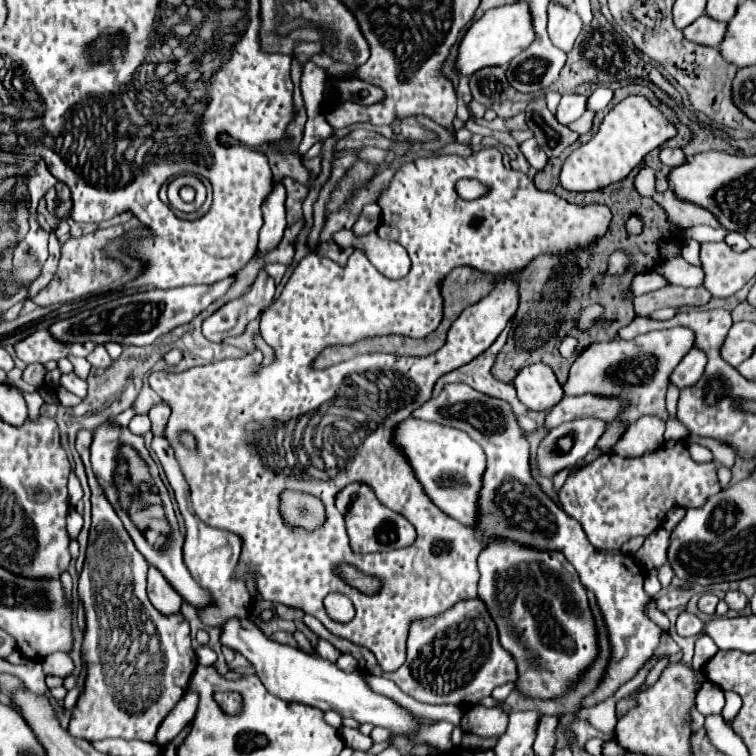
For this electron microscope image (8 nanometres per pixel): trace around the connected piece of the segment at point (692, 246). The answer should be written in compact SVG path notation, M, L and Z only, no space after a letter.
M688 240L688 242L686 242L686 246L682 248L682 256L684 256L690 264L700 266L700 258L698 258L698 242Z

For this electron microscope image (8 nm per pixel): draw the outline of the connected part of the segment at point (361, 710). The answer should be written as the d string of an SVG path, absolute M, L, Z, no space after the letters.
M236 618L236 620L228 620L228 624L222 624L220 642L222 642L222 646L228 646L228 648L240 652L254 666L256 676L266 686L266 690L286 702L302 702L302 704L308 704L308 706L314 706L320 710L334 710L342 718L353 718L361 724L368 722L374 726L388 728L398 736L414 738L418 744L428 742L434 748L438 748L440 752L452 750L450 734L452 734L454 726L450 722L422 726L418 734L412 734L412 730L418 728L420 722L414 720L414 716L406 708L396 704L394 700L372 692L360 672L346 674L324 658L306 654L294 646L274 642L248 618Z

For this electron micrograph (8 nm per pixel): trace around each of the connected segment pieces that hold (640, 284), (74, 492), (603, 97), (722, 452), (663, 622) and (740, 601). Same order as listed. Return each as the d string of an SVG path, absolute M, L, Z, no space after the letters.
M658 272L638 274L632 282L632 294L640 296L644 292L652 292L652 290L658 290L658 288L664 288L664 286L668 286L668 280Z
M74 472L70 474L70 480L68 480L68 492L70 492L70 504L74 506L82 498L82 488L80 488L80 482Z
M598 86L598 88L590 94L590 98L588 98L588 108L592 108L594 112L600 112L600 110L604 110L604 108L608 106L608 102L612 100L612 96L614 96L614 90L612 90L612 88Z
M690 434L689 438L691 443L698 443L707 447L712 452L714 461L732 469L732 466L734 466L734 454L729 453L729 450L733 450L730 446L708 437L699 437Z
M650 602L650 604L648 604L648 616L650 616L664 632L670 632L670 620L666 618L666 614L662 614L662 612L656 608L656 602Z
M726 592L724 600L732 610L744 610L748 606L748 598L742 592Z

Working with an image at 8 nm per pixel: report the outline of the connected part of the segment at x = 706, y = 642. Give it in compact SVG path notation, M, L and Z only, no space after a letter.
M700 636L698 642L696 642L696 654L694 654L694 660L692 660L692 666L696 670L702 670L702 666L716 654L716 646L712 642L710 636Z

